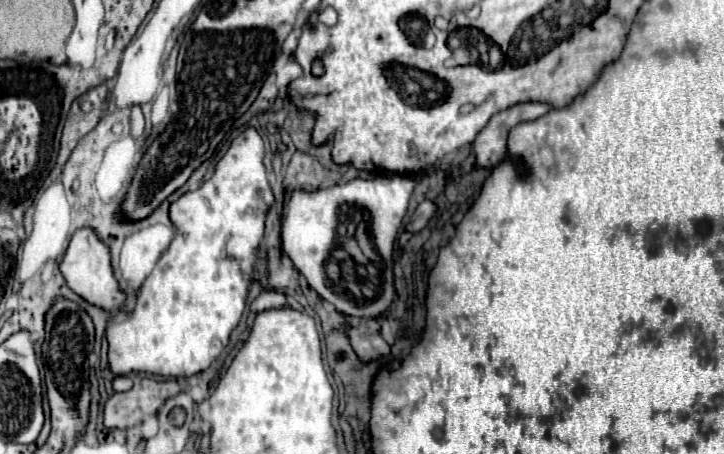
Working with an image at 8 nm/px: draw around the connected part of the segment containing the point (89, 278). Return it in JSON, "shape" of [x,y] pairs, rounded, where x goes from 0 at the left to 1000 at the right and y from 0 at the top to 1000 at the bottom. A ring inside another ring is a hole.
{"shape":[[[112,502],[101,515],[98,533],[95,533],[95,546],[84,573],[84,599],[93,617],[93,630],[115,652],[115,639],[117,639],[117,661],[131,670],[131,674],[140,674],[151,687],[164,687],[170,661],[173,661],[173,648],[164,643],[162,634],[162,617],[156,608],[156,595],[153,595],[153,573],[151,573],[151,546],[131,520],[131,511],[126,502]]]}

